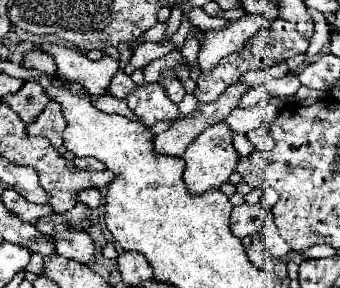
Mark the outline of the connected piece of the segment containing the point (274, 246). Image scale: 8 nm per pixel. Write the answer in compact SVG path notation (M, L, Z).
M269 211L267 219L265 219L265 225L261 227L261 235L263 235L263 243L267 247L267 251L271 253L273 259L283 259L291 253L291 247L285 243L285 239L279 237L277 229L273 227L273 215Z

